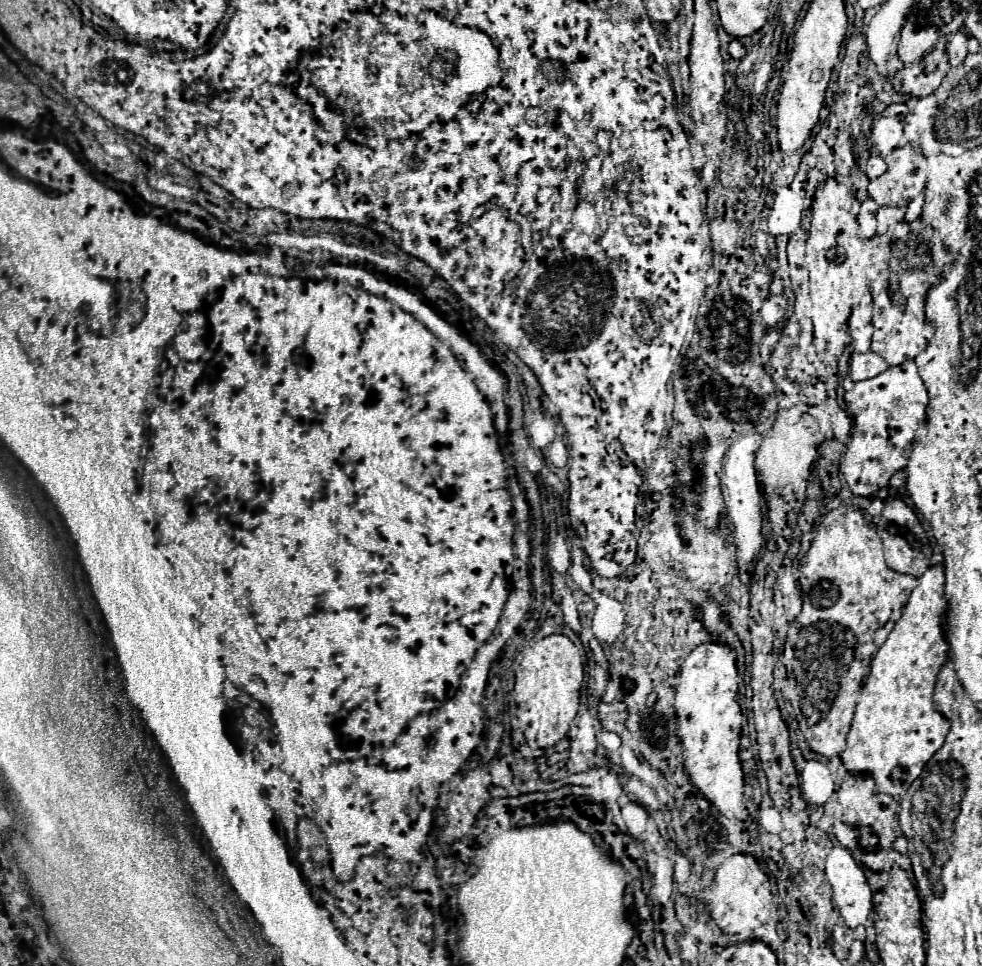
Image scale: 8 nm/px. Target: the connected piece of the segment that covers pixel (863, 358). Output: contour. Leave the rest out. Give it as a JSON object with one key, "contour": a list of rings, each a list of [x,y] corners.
{"contour":[[[870,350],[870,352],[864,352],[864,354],[854,354],[848,368],[850,368],[848,376],[852,380],[862,380],[862,378],[878,376],[882,370],[888,368],[888,364]]]}

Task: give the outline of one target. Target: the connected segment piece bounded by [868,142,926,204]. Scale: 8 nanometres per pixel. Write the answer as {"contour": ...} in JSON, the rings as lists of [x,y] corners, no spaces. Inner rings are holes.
{"contour":[[[904,144],[894,148],[884,156],[886,172],[880,178],[880,182],[870,182],[868,184],[868,196],[872,196],[878,204],[884,202],[900,202],[900,200],[910,200],[914,194],[924,192],[926,184],[920,184],[916,170],[922,162],[922,154],[916,144]],[[880,186],[880,188],[878,188]],[[882,188],[888,188],[882,190]],[[886,198],[886,200],[882,200]]]}

